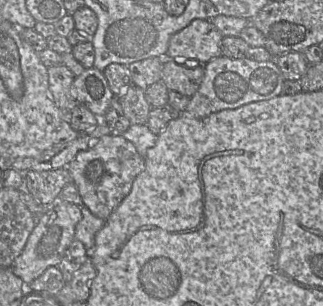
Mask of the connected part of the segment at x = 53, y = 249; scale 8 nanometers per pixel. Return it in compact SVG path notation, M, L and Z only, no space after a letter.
M57 201L47 211L37 216L36 224L31 232L22 253L11 266L13 273L25 284L30 284L48 267L58 266L66 255L66 250L74 240L75 227L82 219L81 206L66 201Z

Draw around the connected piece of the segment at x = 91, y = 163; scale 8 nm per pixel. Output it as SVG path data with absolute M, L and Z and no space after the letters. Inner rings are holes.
M122 134L101 137L89 149L77 153L67 166L84 205L97 217L107 220L130 193L135 178L144 170L145 159Z

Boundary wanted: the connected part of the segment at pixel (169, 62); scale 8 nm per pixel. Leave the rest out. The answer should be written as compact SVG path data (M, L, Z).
M163 57L161 81L169 90L174 90L190 98L200 87L204 76L204 66L189 68L179 61Z

